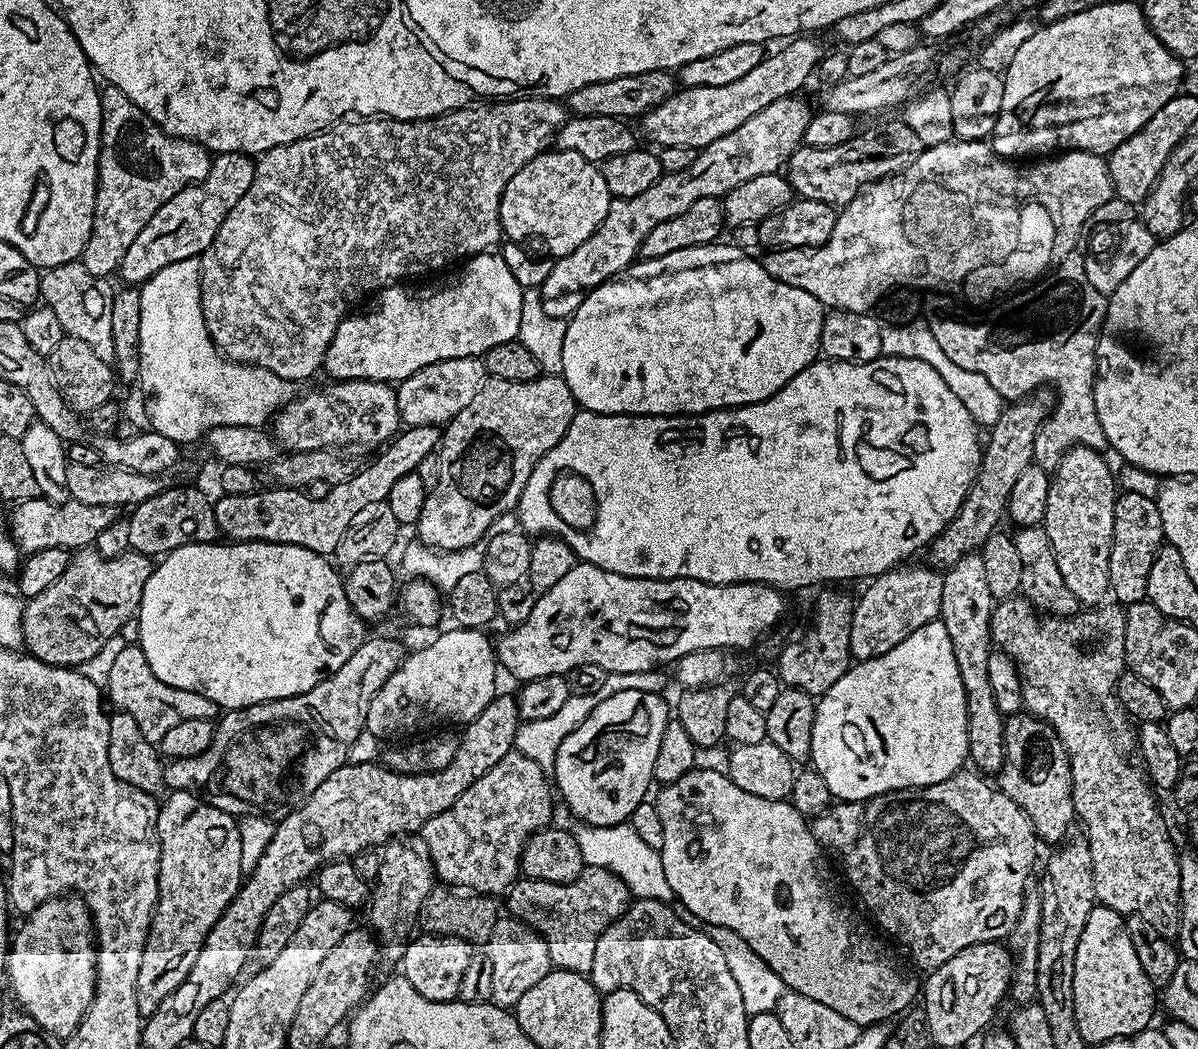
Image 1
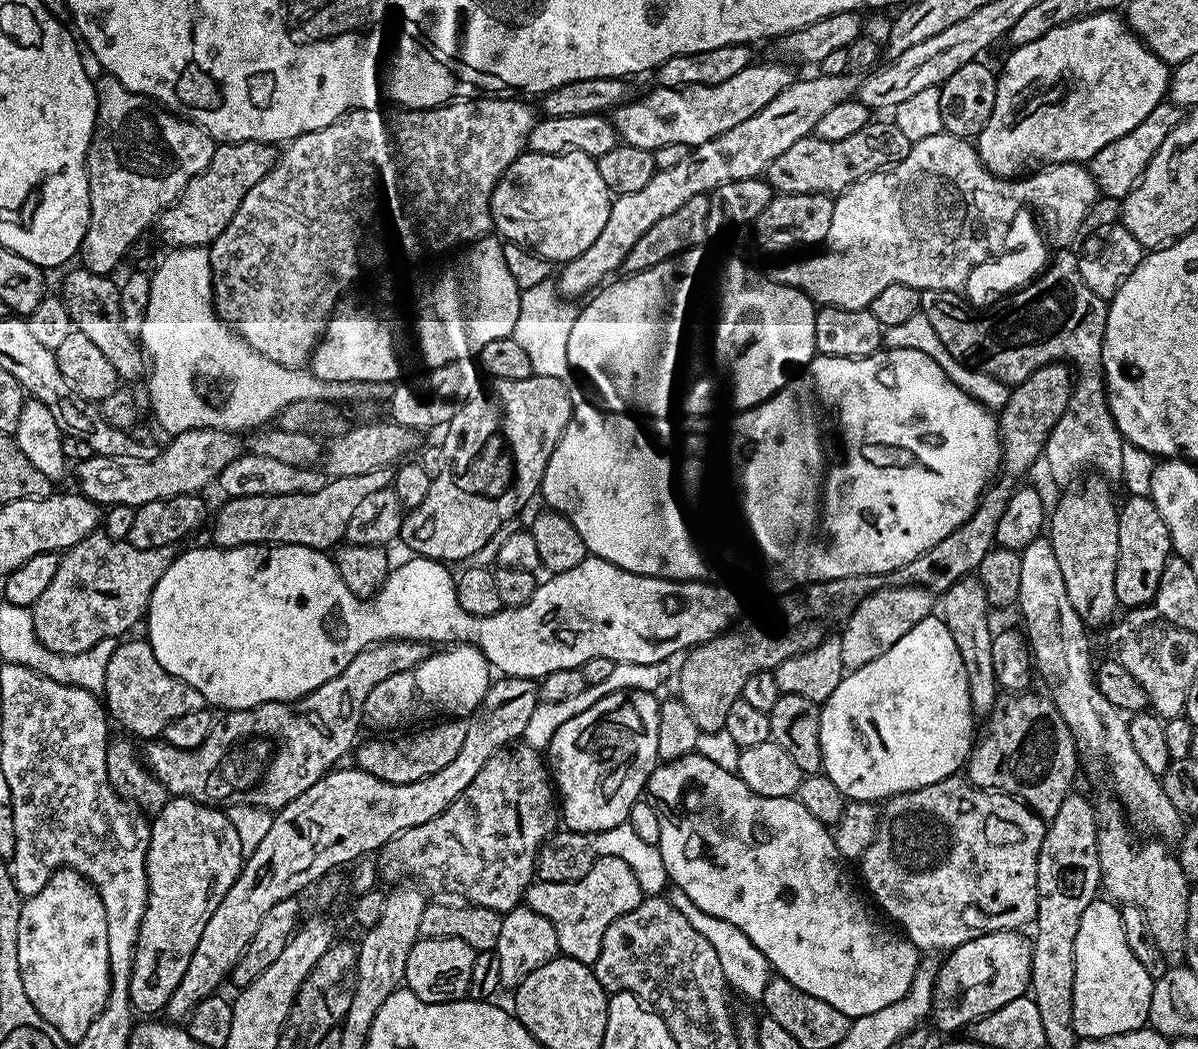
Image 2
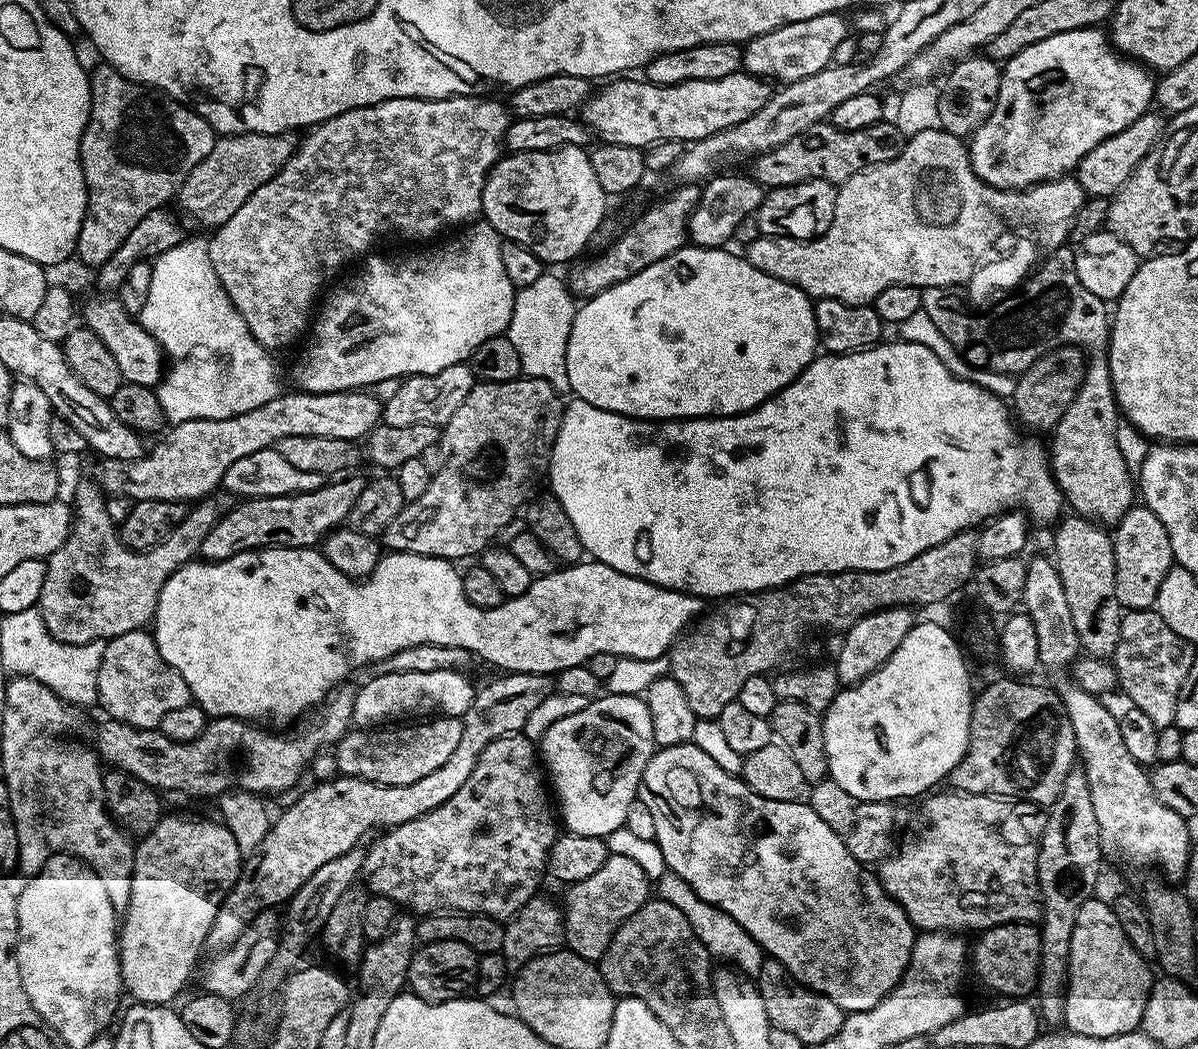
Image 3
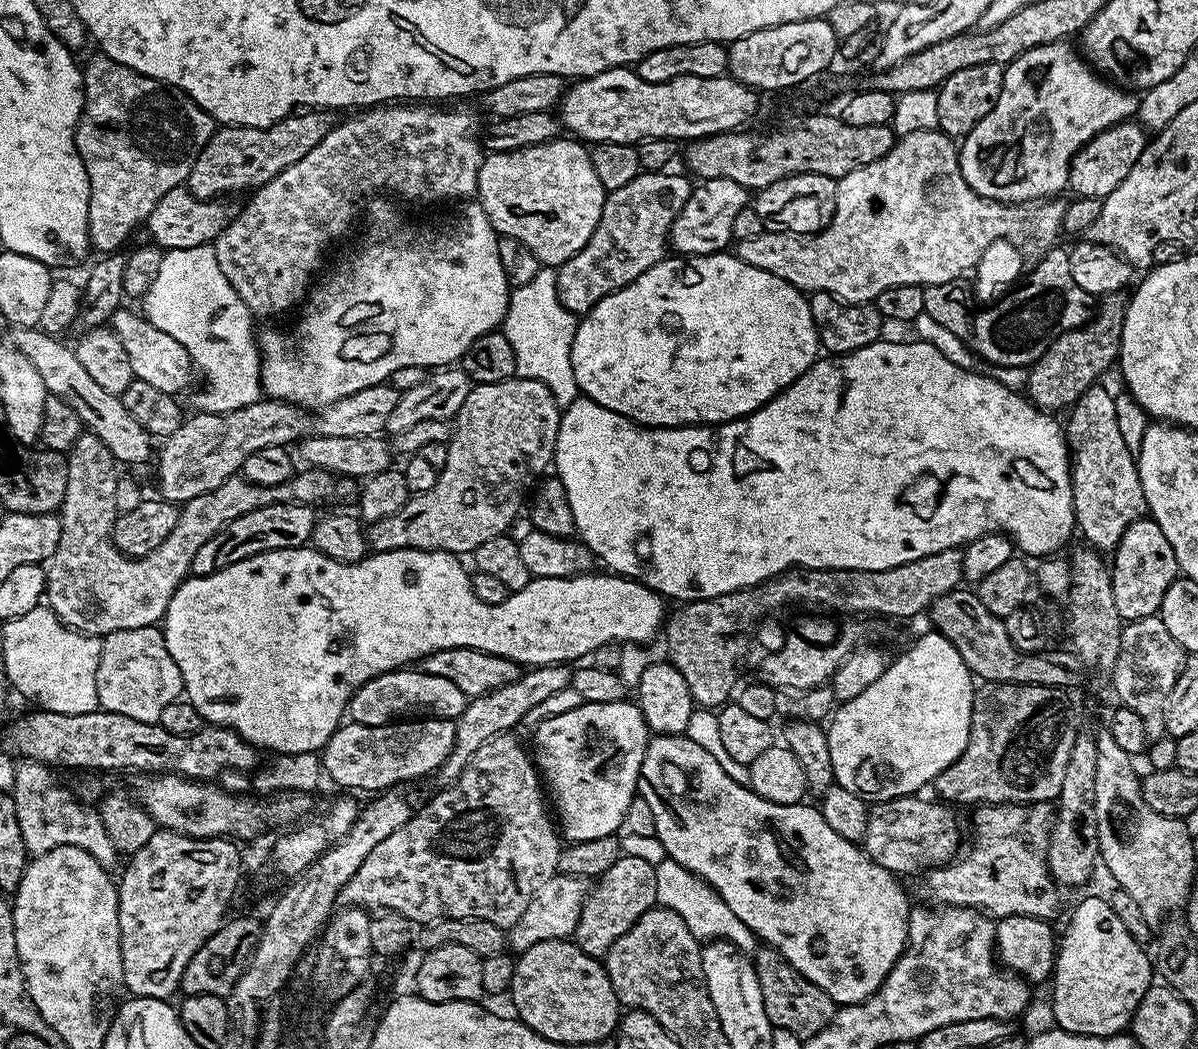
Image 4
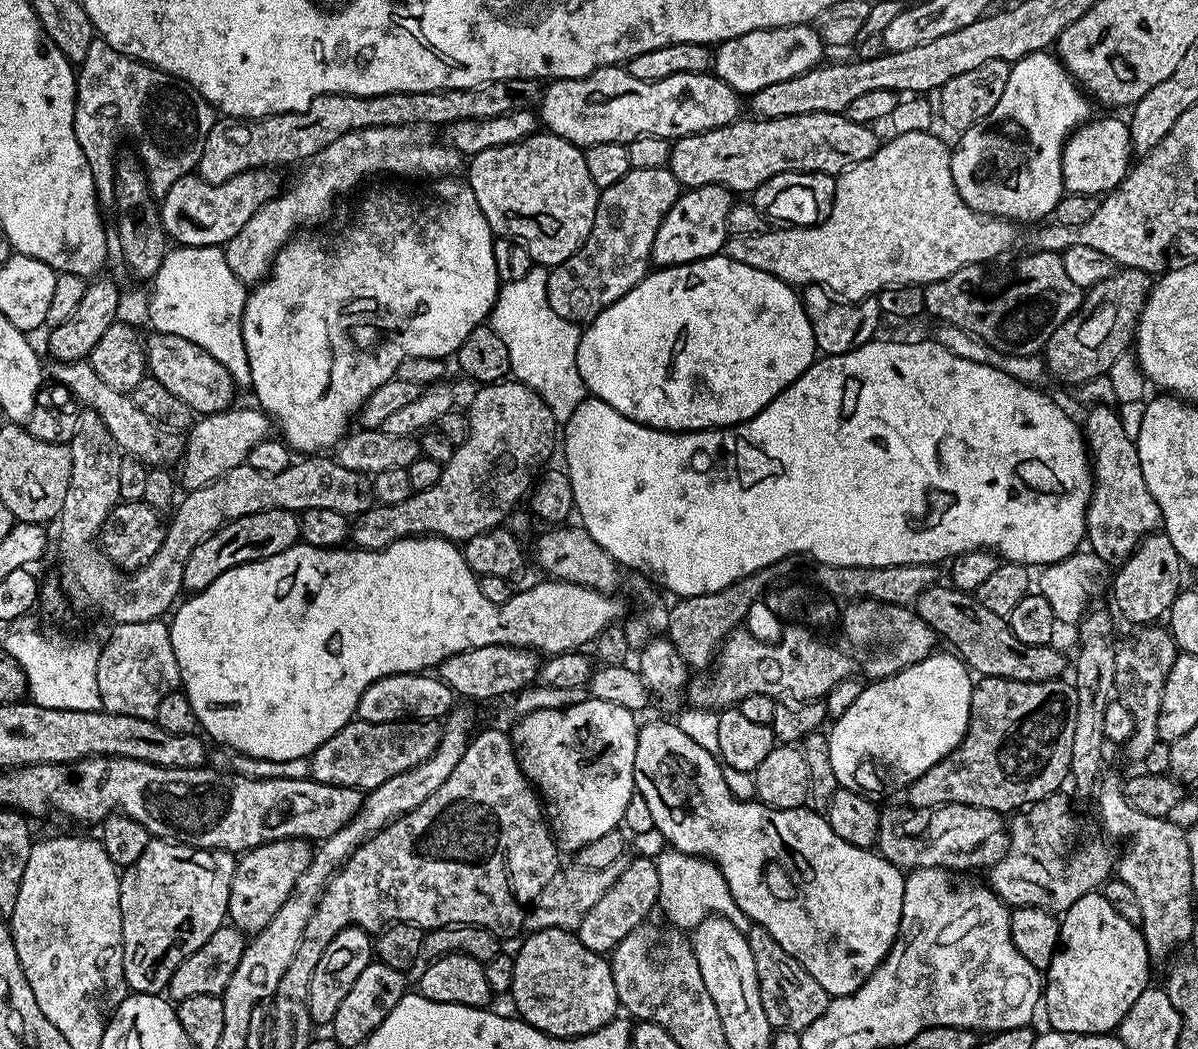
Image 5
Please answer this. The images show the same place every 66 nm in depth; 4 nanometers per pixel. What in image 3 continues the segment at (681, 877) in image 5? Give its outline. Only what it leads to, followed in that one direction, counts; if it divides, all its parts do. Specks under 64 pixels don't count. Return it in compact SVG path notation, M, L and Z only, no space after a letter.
M626 827L614 830L606 839L611 855L631 858L632 861L638 862L638 866L642 866L642 870L646 870L649 881L656 882L660 875L664 875L660 880L659 899L678 906L678 910L682 910L682 914L686 914L694 934L708 947L709 953L717 961L724 960L720 962L727 962L733 969L744 974L759 973L766 956L760 945L756 943L755 938L745 928L738 926L738 922L734 922L734 918L730 918L730 914L726 914L721 908L715 908L710 902L698 898L698 894L694 894L694 890L685 880L666 871L662 850L657 846L655 840L638 838L634 834L630 834L630 830Z

